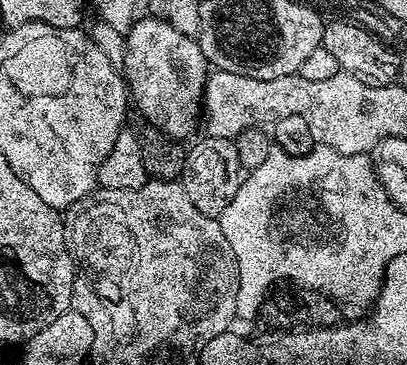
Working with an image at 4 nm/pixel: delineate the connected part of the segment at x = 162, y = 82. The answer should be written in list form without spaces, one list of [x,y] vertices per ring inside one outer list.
[[[142,17],[125,35],[123,75],[127,80],[127,90],[135,107],[137,103],[138,109],[141,110],[140,118],[152,127],[158,127],[164,135],[185,141],[185,138],[199,127],[199,120],[203,115],[205,83],[210,74],[211,68],[209,62],[205,60],[200,43],[194,36],[179,33],[179,29],[175,29],[175,25],[171,25],[168,19]]]

